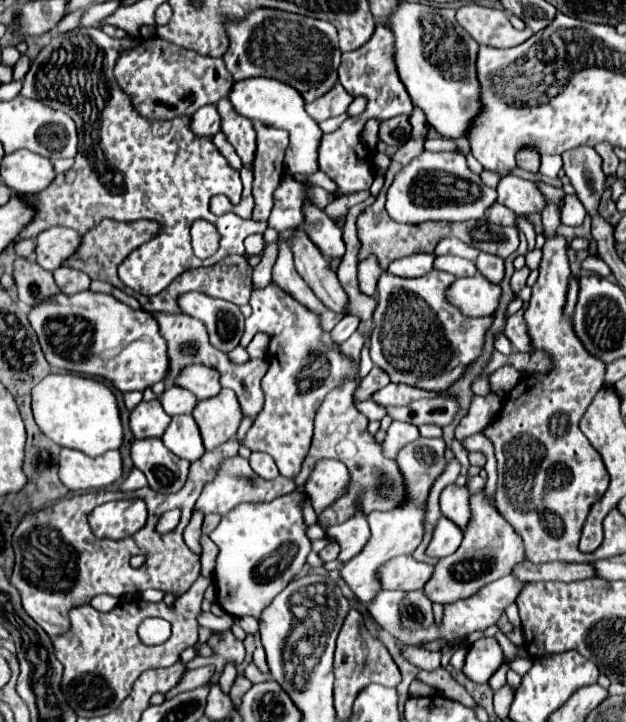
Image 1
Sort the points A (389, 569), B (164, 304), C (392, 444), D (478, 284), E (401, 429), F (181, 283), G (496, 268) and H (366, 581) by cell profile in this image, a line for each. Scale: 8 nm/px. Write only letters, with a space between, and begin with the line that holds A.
A
B F
C E
D
G
H

